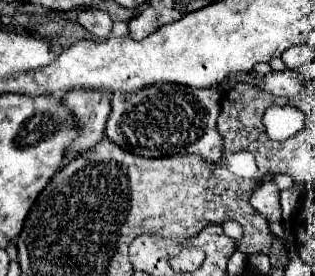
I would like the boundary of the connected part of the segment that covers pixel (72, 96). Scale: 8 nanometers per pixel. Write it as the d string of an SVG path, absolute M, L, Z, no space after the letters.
M69 89L63 103L77 115L81 129L79 137L69 145L67 155L77 155L83 149L91 149L103 137L107 117L111 113L111 91L105 89Z

